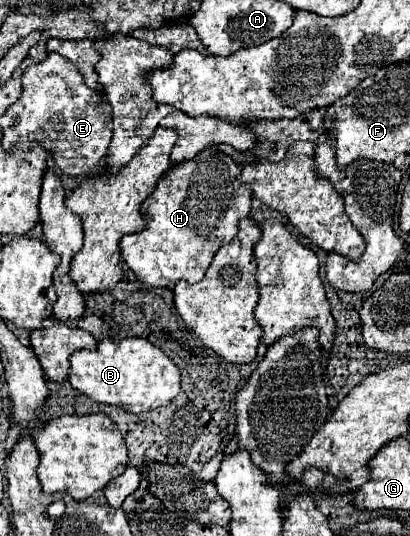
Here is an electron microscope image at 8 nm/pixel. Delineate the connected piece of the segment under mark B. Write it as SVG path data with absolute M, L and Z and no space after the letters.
M125 337L121 341L105 339L95 351L75 351L71 357L69 383L97 403L109 403L129 413L143 413L163 407L179 393L181 373L177 365L143 337Z

